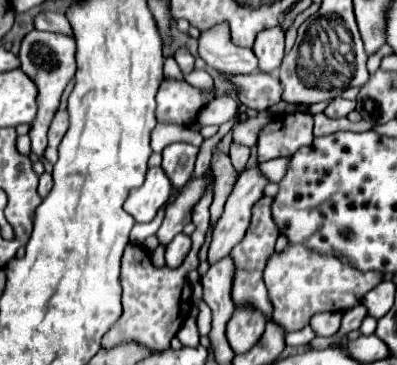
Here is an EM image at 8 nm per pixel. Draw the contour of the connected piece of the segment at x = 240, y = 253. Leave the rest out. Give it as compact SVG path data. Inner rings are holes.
M264 198L262 202L258 202L252 208L252 222L250 222L248 232L230 252L230 258L234 260L232 302L236 306L250 306L254 310L260 310L268 320L272 320L272 302L268 298L268 292L266 292L266 286L264 286L264 280L262 280L262 272L264 272L268 256L274 250L276 238L280 234L280 228L274 222L274 216L272 216L272 202L274 202L274 198Z

